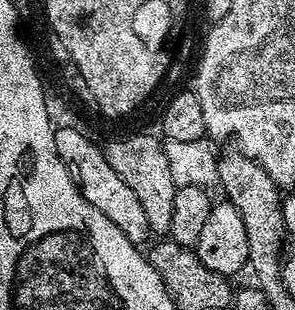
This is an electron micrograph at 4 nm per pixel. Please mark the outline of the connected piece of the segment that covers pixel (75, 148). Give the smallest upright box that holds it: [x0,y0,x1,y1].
[54,123,152,246]

